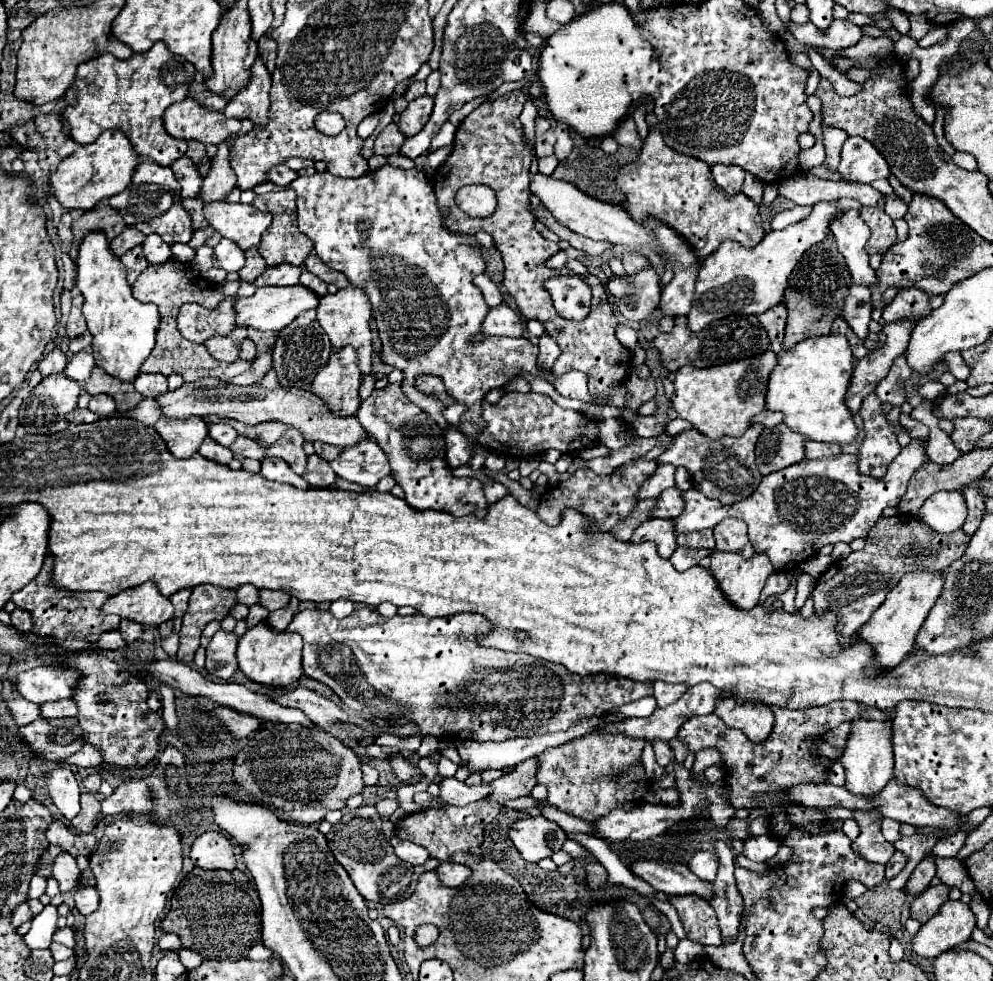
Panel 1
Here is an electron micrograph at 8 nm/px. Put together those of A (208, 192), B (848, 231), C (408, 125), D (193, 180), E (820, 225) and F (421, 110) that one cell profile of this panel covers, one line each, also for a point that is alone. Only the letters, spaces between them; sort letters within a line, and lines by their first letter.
A
B
C F
D
E

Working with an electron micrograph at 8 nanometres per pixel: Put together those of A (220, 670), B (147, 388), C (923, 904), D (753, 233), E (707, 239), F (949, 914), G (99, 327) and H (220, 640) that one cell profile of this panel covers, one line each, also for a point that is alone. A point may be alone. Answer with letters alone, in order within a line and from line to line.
A H
B
C
D E
F
G

